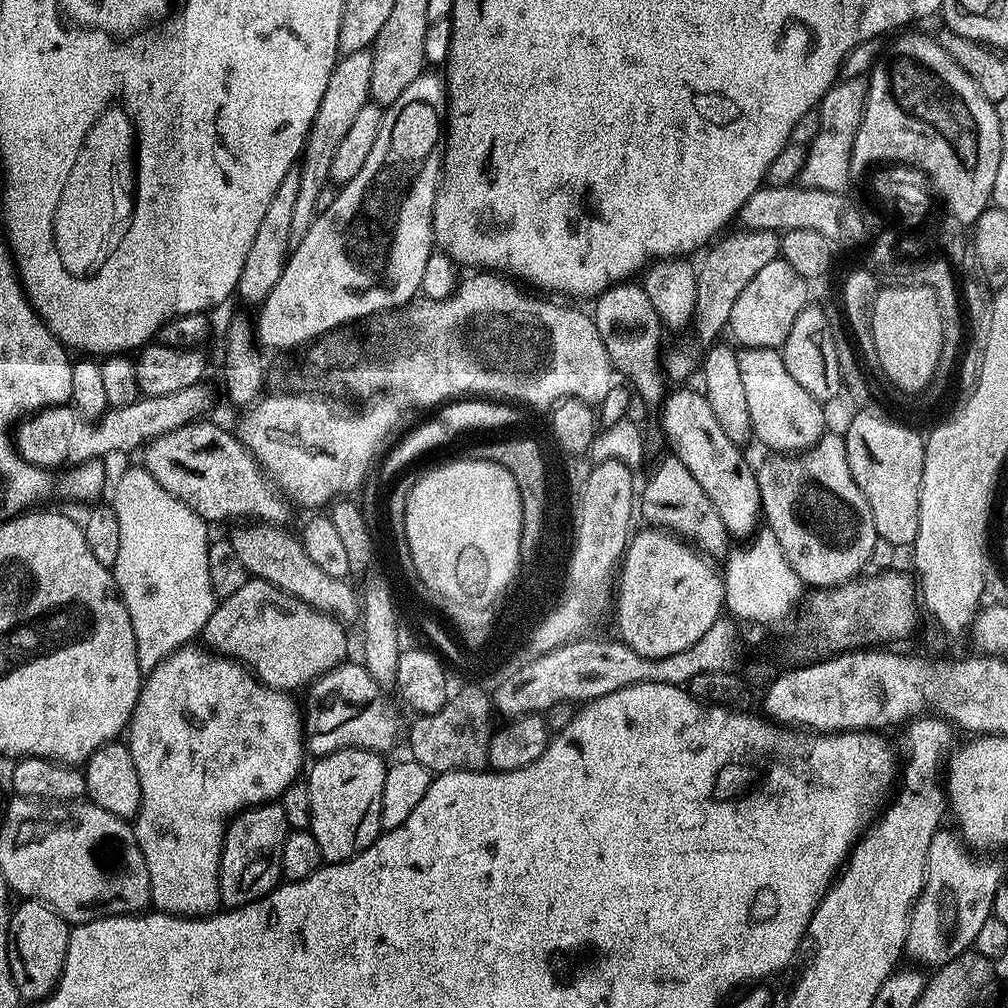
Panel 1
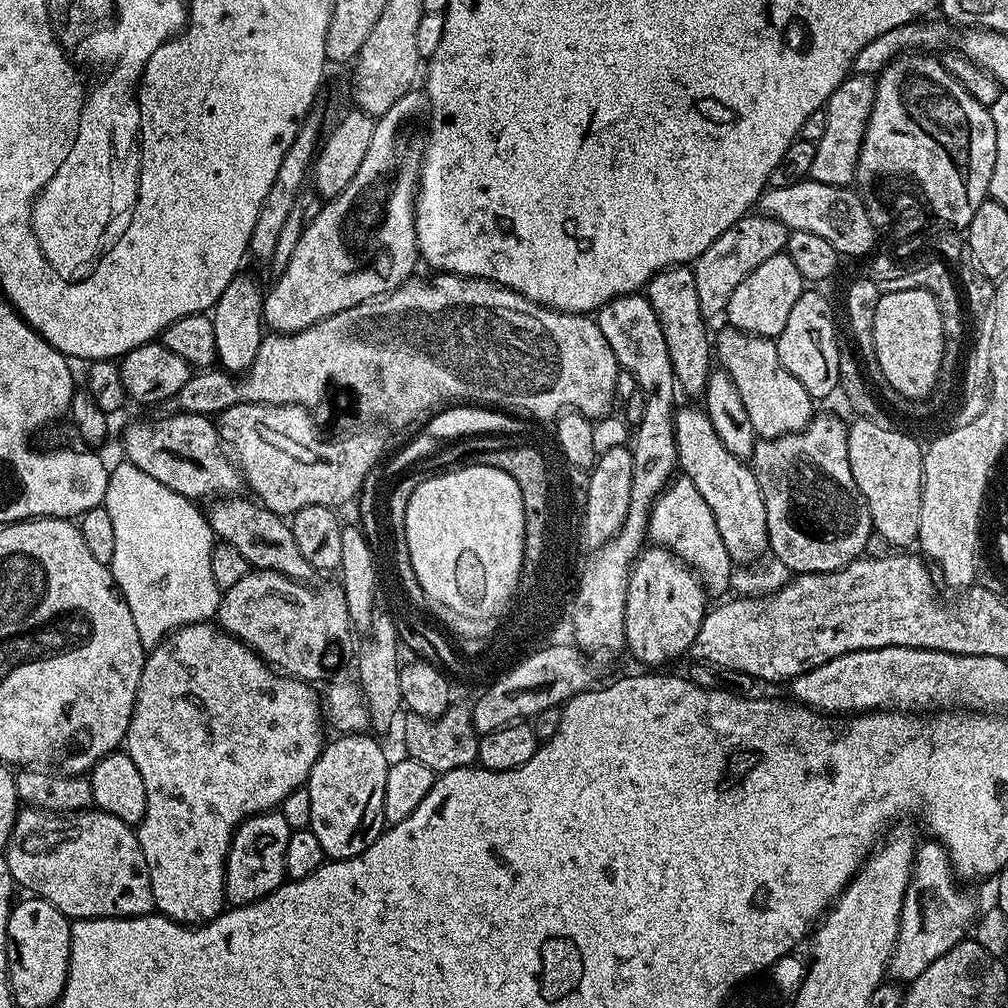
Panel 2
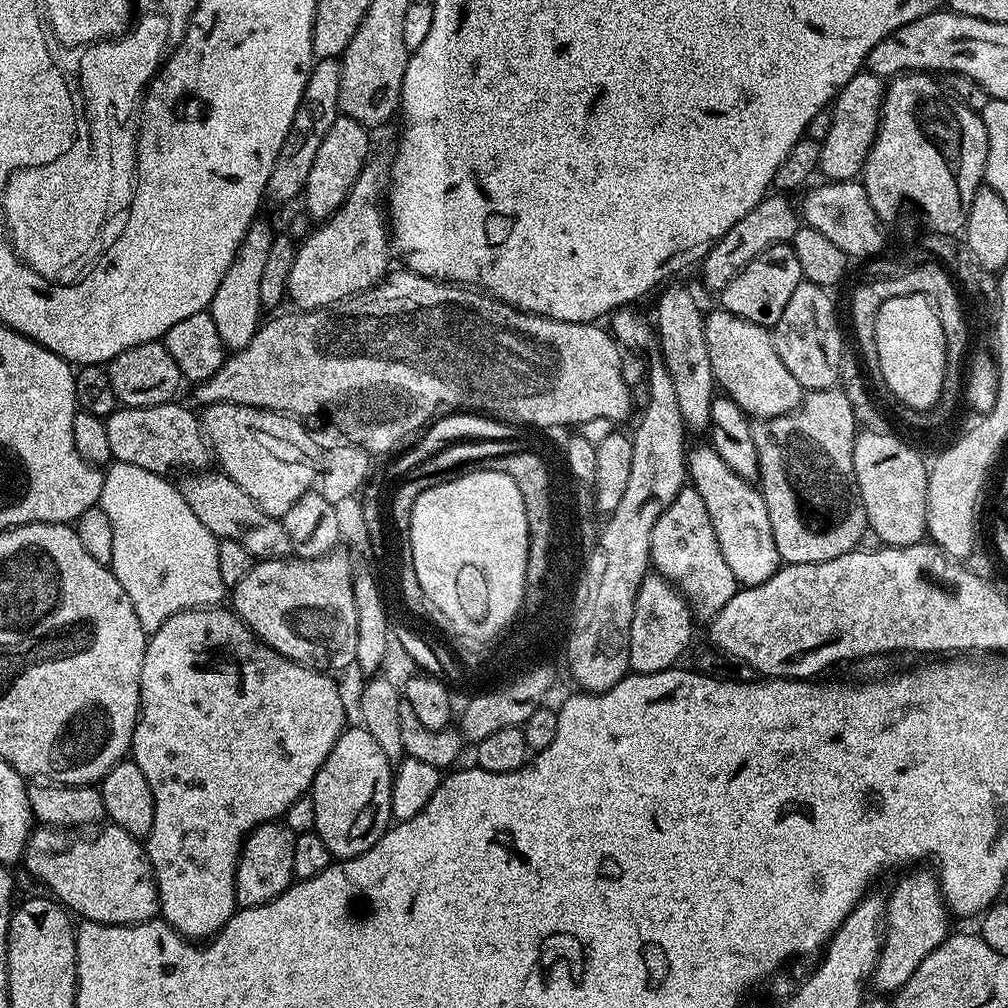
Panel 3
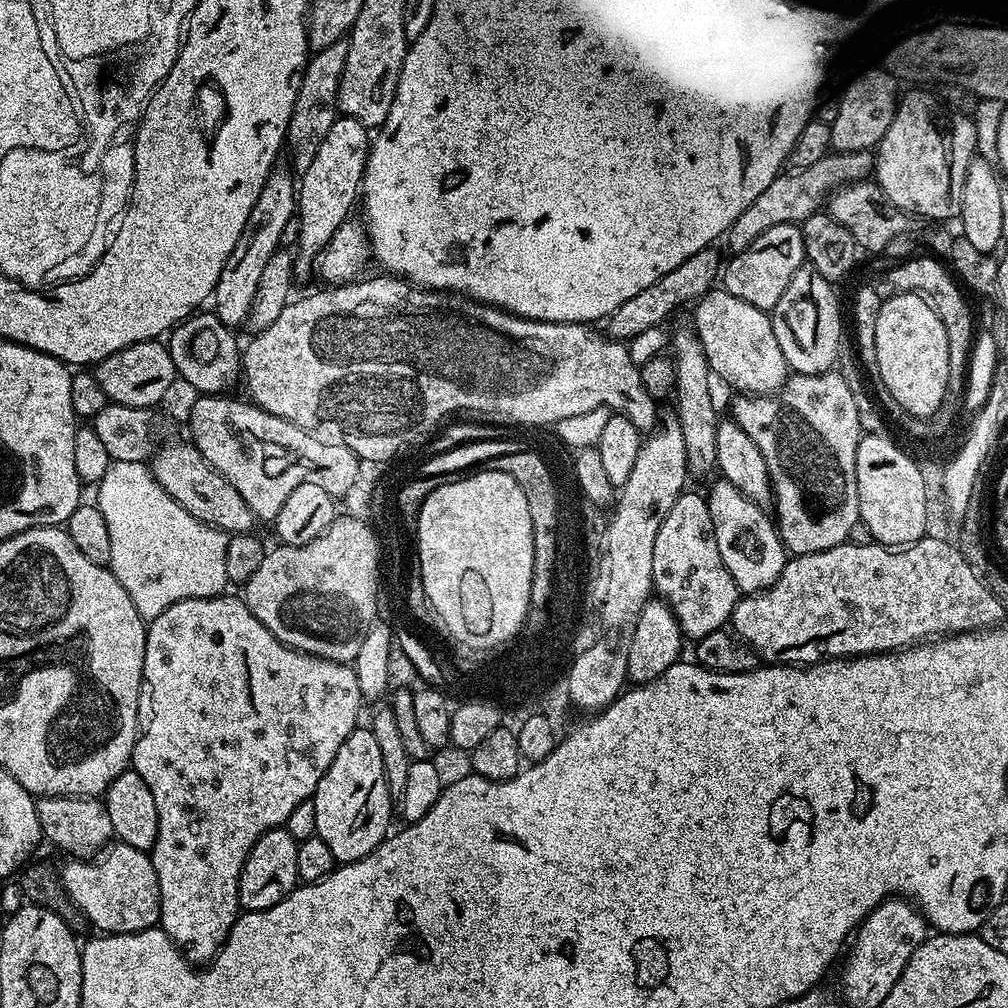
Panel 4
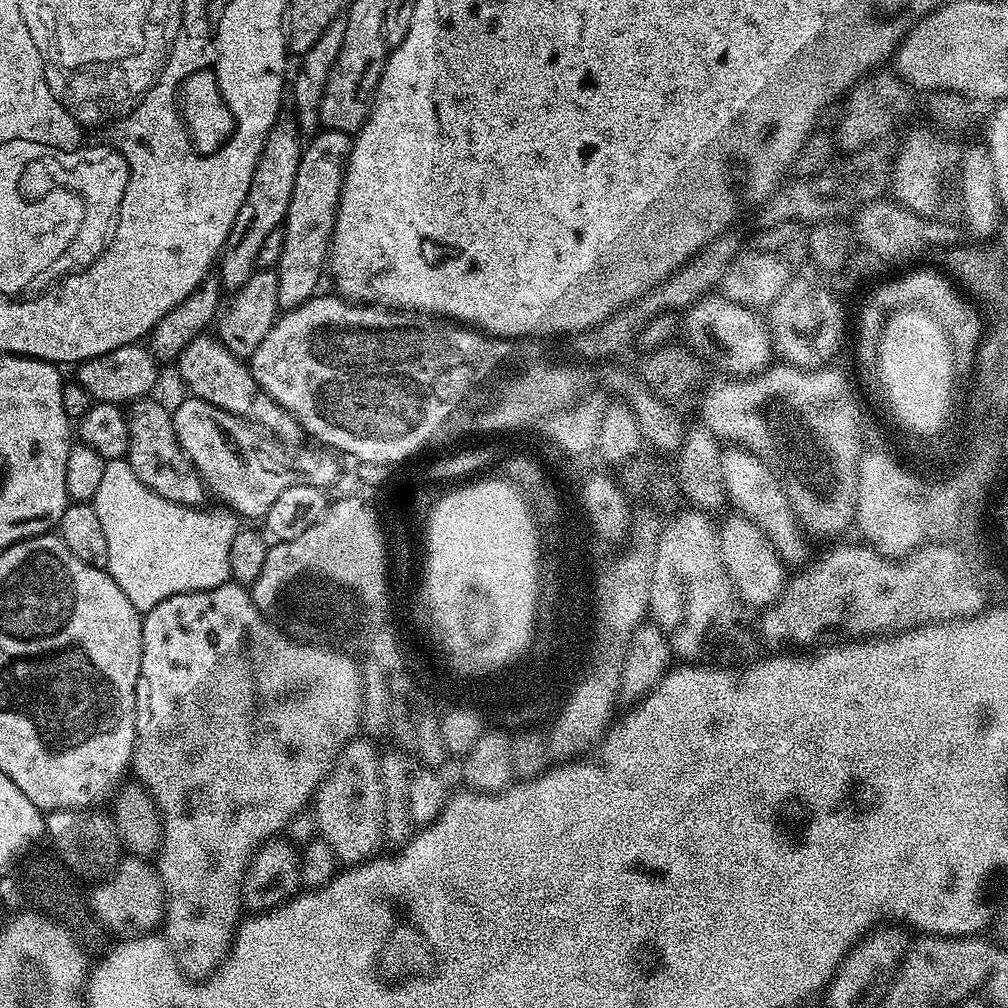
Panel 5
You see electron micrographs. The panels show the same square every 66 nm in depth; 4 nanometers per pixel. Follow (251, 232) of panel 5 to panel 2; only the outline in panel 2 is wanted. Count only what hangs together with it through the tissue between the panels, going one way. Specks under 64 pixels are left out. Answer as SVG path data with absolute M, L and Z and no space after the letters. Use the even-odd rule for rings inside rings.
M238 274L222 290L218 302L210 309L214 326L214 346L216 359L223 371L243 374L254 362L254 354L258 354L258 346L262 339L262 319L264 316L265 293L245 274Z

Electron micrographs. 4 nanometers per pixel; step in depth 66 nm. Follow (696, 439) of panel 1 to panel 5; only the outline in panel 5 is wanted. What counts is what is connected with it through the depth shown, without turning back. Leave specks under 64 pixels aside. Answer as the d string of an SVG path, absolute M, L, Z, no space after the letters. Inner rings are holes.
M741 514L732 515L734 516L725 515L725 520L721 519L718 524L722 562L726 566L726 574L730 574L730 582L736 590L737 597L743 603L745 600L746 603L753 604L757 610L763 610L783 596L786 565L777 554L774 542L766 538L762 526Z

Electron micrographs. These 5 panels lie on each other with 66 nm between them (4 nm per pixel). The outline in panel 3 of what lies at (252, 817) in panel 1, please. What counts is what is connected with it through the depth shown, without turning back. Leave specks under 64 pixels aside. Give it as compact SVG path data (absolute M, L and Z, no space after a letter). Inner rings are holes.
M282 822L259 824L246 837L240 848L236 867L236 903L240 908L253 908L269 904L274 897L282 894L293 883L294 842L297 833L291 832Z

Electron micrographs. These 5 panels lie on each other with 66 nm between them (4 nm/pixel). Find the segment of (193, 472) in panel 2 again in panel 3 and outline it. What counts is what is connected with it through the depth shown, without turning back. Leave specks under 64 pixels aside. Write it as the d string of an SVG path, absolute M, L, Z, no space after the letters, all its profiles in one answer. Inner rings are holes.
M177 402L159 404L149 408L117 407L104 420L106 439L110 442L112 460L130 466L142 466L142 470L172 474L175 468L204 470L210 464L210 449L200 429L199 415Z

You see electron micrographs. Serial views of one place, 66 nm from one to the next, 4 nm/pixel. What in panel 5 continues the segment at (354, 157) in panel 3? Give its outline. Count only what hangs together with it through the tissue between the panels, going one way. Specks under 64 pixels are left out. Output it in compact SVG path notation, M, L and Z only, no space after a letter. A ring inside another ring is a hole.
M324 128L309 140L312 141L303 145L300 154L290 206L282 225L284 241L281 256L274 267L278 280L279 307L284 310L297 308L302 302L317 295L320 275L325 275L336 211L340 205L344 166L348 163L353 137L346 132Z

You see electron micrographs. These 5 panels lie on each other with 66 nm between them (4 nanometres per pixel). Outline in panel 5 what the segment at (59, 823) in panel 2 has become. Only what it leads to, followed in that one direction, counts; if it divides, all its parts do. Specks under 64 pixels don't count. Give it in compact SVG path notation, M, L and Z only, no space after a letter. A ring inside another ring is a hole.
M125 855L114 871L90 892L93 916L116 938L147 936L155 933L164 923L164 887L155 863L143 856Z

